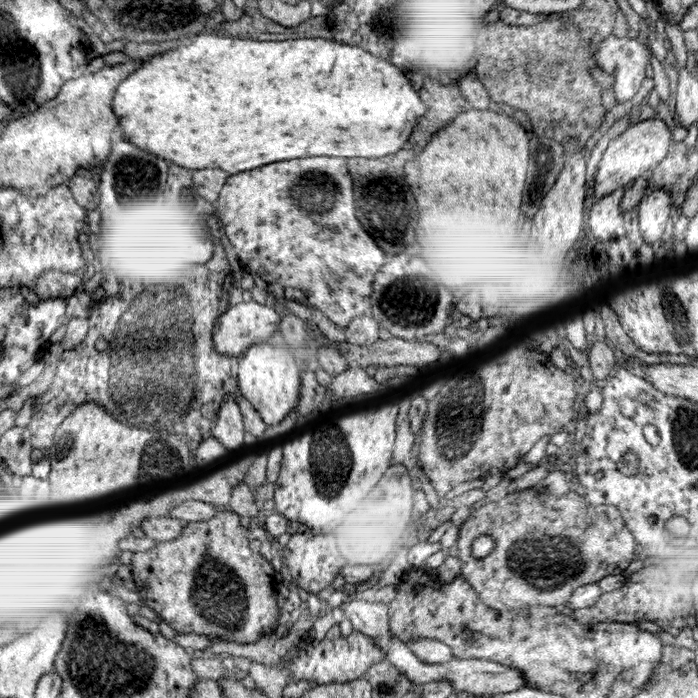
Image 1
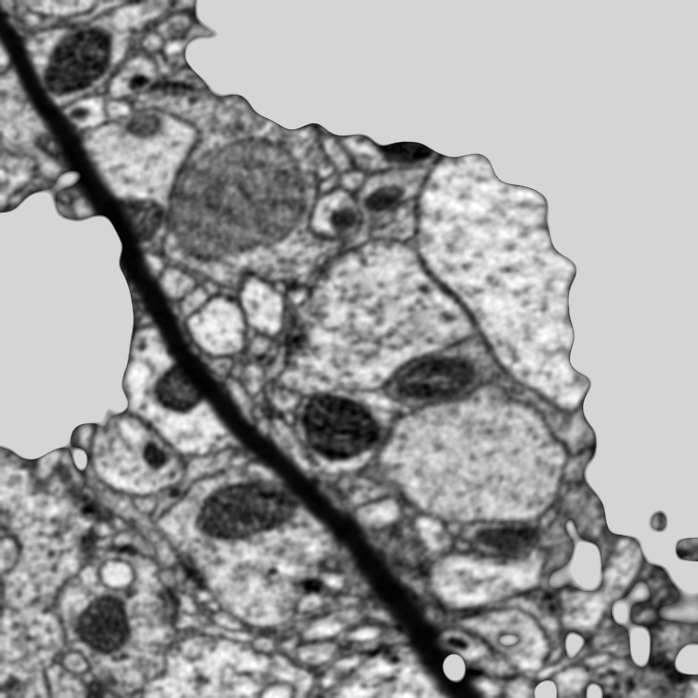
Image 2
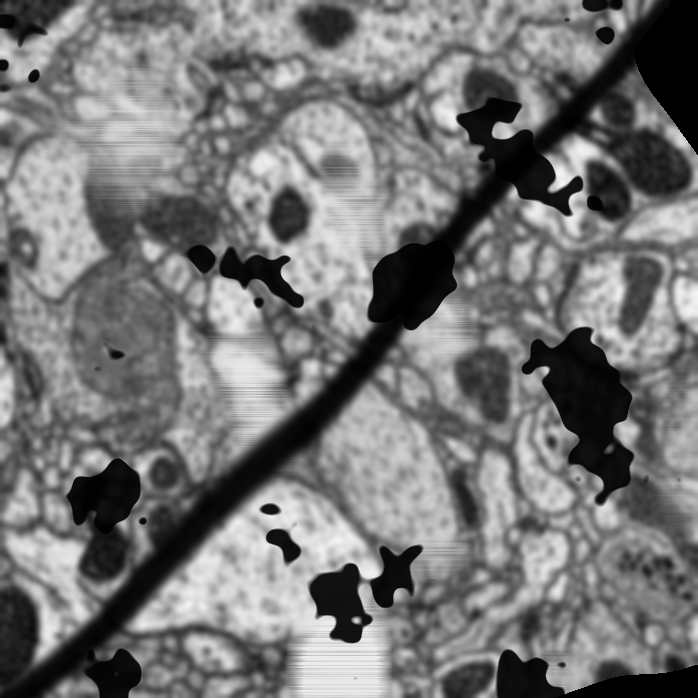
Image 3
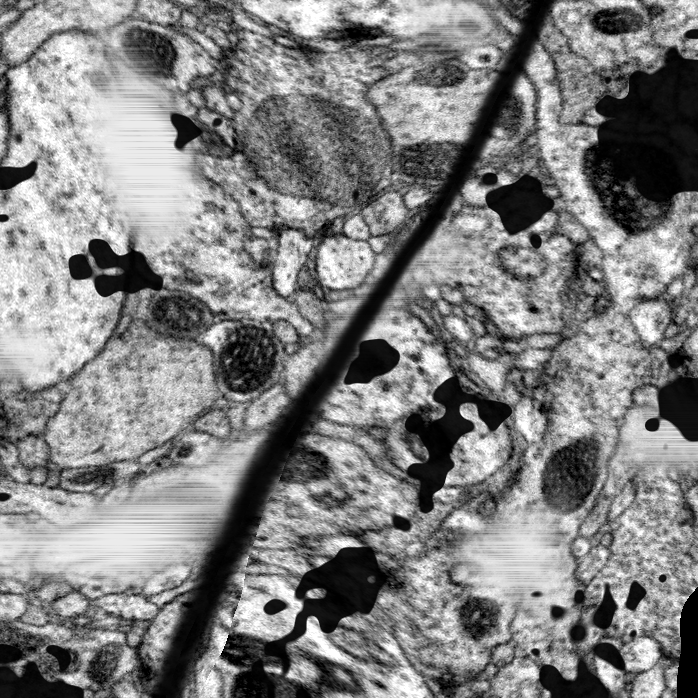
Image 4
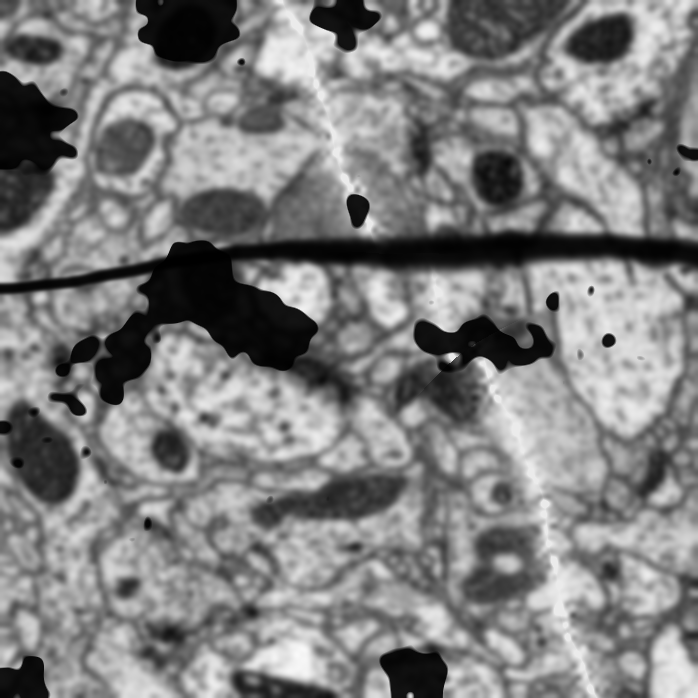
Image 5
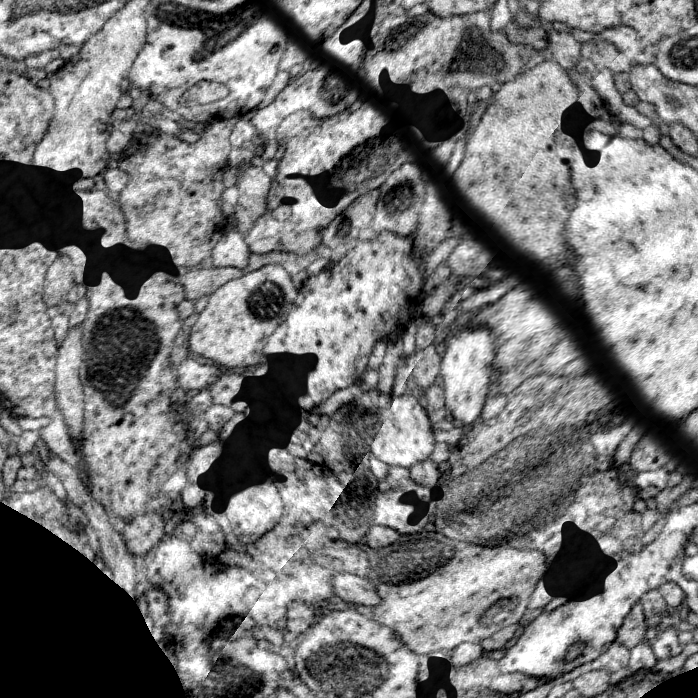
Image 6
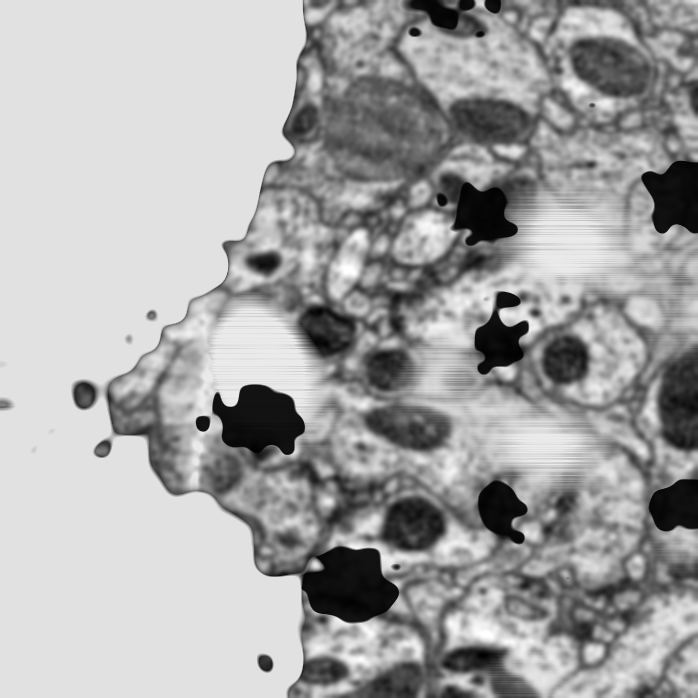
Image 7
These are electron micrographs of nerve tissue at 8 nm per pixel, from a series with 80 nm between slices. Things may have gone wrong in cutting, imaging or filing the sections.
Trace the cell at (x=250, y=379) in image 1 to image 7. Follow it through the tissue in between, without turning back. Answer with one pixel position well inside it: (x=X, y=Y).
(x=421, y=237)

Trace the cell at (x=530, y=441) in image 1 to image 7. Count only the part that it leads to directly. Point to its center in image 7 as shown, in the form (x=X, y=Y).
(x=452, y=449)

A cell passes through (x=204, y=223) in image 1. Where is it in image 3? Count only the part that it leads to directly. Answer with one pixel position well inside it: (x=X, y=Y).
(x=156, y=467)

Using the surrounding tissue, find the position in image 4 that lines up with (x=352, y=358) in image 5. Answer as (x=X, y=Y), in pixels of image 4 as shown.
(x=309, y=317)

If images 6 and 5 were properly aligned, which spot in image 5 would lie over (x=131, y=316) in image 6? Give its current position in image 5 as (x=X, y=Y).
(x=69, y=489)

